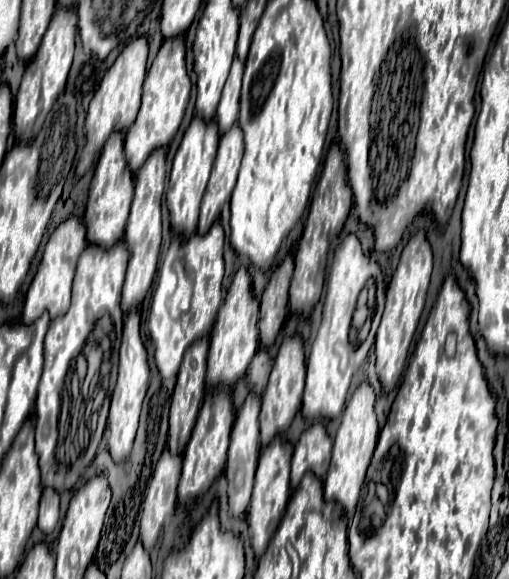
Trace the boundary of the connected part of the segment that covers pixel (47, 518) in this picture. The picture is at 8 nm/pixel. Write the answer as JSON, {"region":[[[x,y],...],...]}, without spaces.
{"region":[[[54,489],[42,491],[40,499],[40,517],[38,517],[38,527],[42,533],[52,533],[60,521],[60,497]]]}

